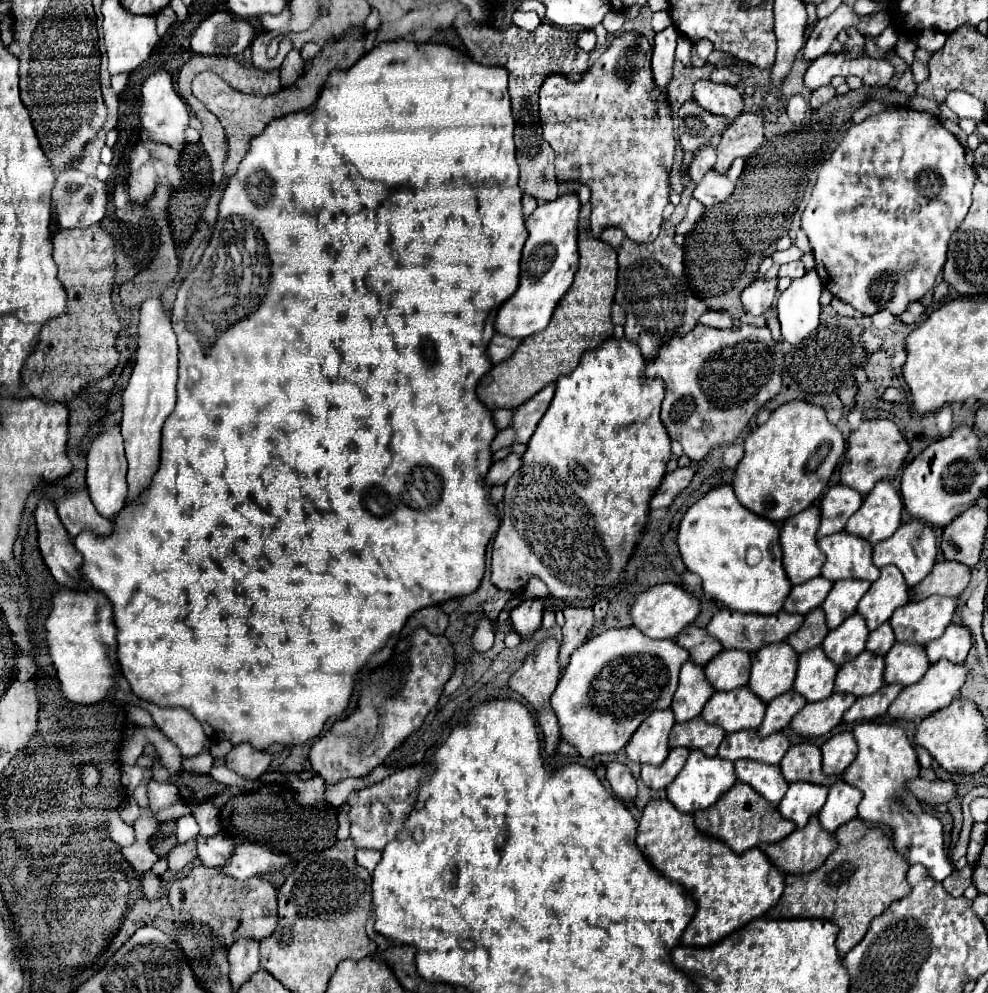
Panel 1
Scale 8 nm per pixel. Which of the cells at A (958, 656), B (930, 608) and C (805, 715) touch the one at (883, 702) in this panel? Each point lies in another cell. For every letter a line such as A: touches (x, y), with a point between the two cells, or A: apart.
A: apart
B: apart
C: touches (847, 709)

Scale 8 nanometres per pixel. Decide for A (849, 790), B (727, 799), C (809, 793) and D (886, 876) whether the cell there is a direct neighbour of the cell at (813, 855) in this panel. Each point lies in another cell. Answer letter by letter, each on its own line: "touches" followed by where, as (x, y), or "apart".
A: touches (822, 826)
B: touches (778, 840)
C: touches (807, 822)
D: touches (822, 864)

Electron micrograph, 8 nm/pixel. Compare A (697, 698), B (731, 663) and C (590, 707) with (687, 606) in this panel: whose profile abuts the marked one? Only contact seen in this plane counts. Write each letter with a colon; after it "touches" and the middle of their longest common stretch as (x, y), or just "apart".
A: apart
B: apart
C: touches (650, 636)

